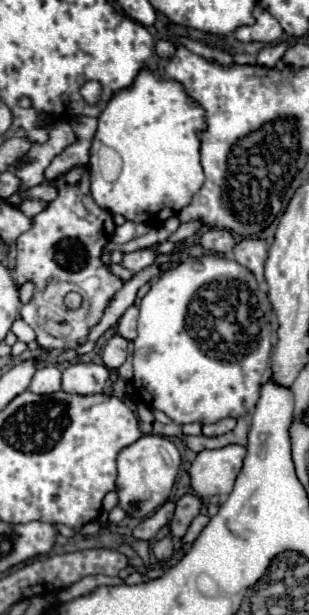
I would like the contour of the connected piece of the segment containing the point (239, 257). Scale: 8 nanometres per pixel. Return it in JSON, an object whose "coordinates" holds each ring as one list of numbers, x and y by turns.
{"coordinates":[[244,238,234,248,232,258,240,264,244,264,258,280,258,284,264,282,264,262,268,254,268,242,264,238]]}

